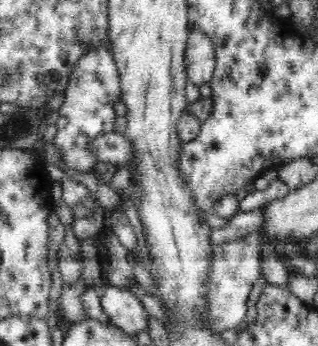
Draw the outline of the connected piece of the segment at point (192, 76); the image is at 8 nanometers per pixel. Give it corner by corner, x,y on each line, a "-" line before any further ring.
192,30
187,38
185,50
187,80
199,87
212,80
215,69
215,52
207,34

